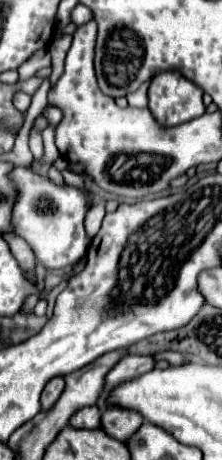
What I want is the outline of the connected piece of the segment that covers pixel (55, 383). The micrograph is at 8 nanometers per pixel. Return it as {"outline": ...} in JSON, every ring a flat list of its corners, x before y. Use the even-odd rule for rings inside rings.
{"outline":[[54,377,46,383,44,391,42,391,42,409,48,409,50,405,54,405,54,401,60,397,64,389,64,377]]}

